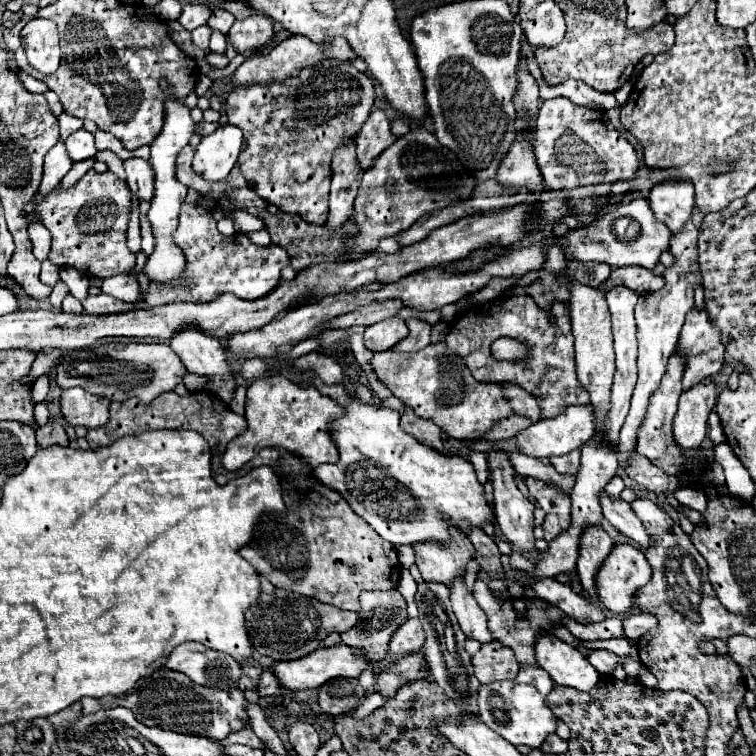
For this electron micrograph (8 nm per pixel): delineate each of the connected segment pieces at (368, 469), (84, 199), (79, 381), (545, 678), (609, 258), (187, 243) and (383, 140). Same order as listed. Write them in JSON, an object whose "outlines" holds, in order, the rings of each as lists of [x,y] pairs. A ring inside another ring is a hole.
{"outlines":[[[[302,373],[300,377],[302,387],[316,387],[322,395],[332,397],[342,409],[344,415],[330,423],[328,431],[334,439],[340,461],[334,465],[320,465],[314,469],[314,475],[318,475],[318,481],[324,485],[330,485],[342,497],[346,497],[348,505],[364,519],[368,521],[374,531],[390,541],[392,545],[414,545],[420,541],[446,541],[450,537],[448,523],[454,523],[464,533],[470,531],[470,527],[482,527],[488,519],[492,519],[492,509],[486,505],[484,499],[484,487],[478,483],[474,467],[464,461],[458,455],[442,455],[438,451],[432,451],[430,447],[422,445],[414,437],[406,435],[400,427],[400,413],[388,407],[368,405],[360,399],[354,399],[346,385],[326,385],[316,373]]],[[[90,169],[68,191],[60,191],[56,187],[42,201],[34,203],[34,199],[32,199],[24,207],[26,207],[24,211],[26,211],[28,223],[38,221],[52,233],[52,249],[50,249],[48,259],[54,265],[74,267],[80,273],[84,273],[86,277],[100,277],[100,279],[118,275],[118,273],[132,269],[136,265],[136,257],[126,247],[126,227],[128,227],[128,219],[130,219],[130,189],[114,173],[110,173],[110,171],[108,173],[96,173],[94,169]]],[[[108,343],[108,353],[100,349],[76,349],[64,351],[56,365],[56,383],[60,389],[82,387],[94,395],[106,397],[110,401],[126,401],[138,397],[142,403],[154,401],[160,393],[174,391],[182,383],[186,369],[170,345],[158,343]]],[[[522,665],[520,673],[514,679],[478,687],[480,717],[492,731],[498,731],[498,735],[502,735],[512,745],[528,745],[532,749],[538,749],[544,737],[556,731],[556,717],[544,705],[544,699],[550,691],[552,681],[546,671],[542,671],[538,665]]],[[[646,199],[626,201],[606,211],[602,217],[594,219],[590,225],[578,227],[562,237],[556,237],[564,257],[576,261],[602,261],[610,267],[624,265],[642,265],[646,269],[654,269],[660,261],[660,253],[670,249],[670,235],[666,235],[666,225],[658,221]]],[[[184,203],[180,209],[180,223],[174,235],[174,243],[182,249],[186,257],[186,271],[180,275],[178,281],[170,285],[160,285],[150,281],[144,303],[148,307],[166,305],[176,301],[214,301],[214,297],[222,293],[234,293],[240,299],[254,301],[266,297],[282,283],[282,269],[288,265],[290,257],[278,245],[258,247],[246,235],[236,233],[232,237],[224,237],[216,229],[216,219],[210,215],[208,209],[202,205]],[[154,287],[158,291],[154,291]]],[[[374,109],[356,137],[356,161],[362,169],[370,169],[376,157],[396,141],[396,137],[390,133],[390,121],[386,113],[382,109]]]]}

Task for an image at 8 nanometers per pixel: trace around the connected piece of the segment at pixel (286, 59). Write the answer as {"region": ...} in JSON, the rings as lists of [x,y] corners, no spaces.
{"region":[[[290,35],[288,39],[284,39],[280,45],[276,45],[274,49],[270,49],[266,55],[258,55],[258,57],[250,57],[246,59],[238,71],[234,73],[234,87],[238,85],[252,85],[252,83],[272,83],[272,81],[284,81],[290,75],[296,75],[300,69],[316,65],[318,61],[326,59],[326,57],[336,57],[336,59],[356,59],[354,49],[348,45],[348,41],[344,37],[336,37],[328,43],[314,43],[312,39],[304,37],[304,35]]]}

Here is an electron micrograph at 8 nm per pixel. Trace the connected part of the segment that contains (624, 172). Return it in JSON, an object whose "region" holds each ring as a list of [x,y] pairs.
{"region":[[[556,97],[550,101],[544,101],[540,107],[540,113],[536,117],[536,145],[534,145],[534,155],[538,161],[538,167],[542,171],[544,179],[558,179],[560,175],[566,175],[568,169],[572,175],[606,175],[606,181],[634,181],[636,171],[638,171],[638,155],[634,147],[614,129],[610,121],[604,121],[602,111],[594,111],[588,107],[580,107],[572,103],[566,97]]]}

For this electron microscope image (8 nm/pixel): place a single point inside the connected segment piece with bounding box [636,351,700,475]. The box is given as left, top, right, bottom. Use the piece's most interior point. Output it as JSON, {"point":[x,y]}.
{"point":[654,440]}

